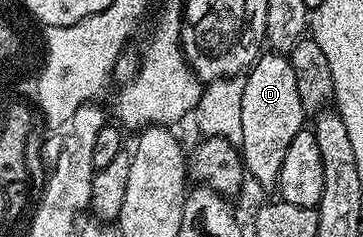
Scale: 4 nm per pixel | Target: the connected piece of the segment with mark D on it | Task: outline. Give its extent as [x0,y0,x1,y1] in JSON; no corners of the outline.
[240,51,304,189]

